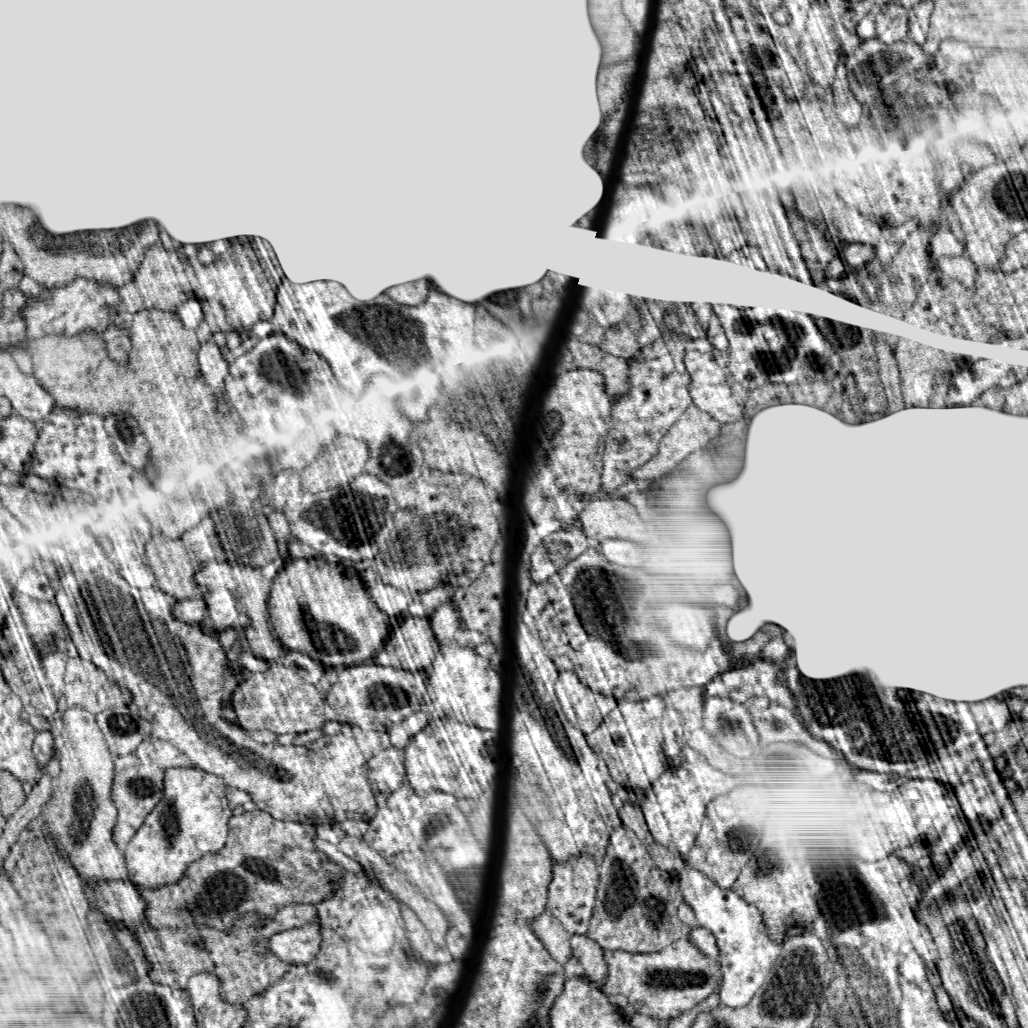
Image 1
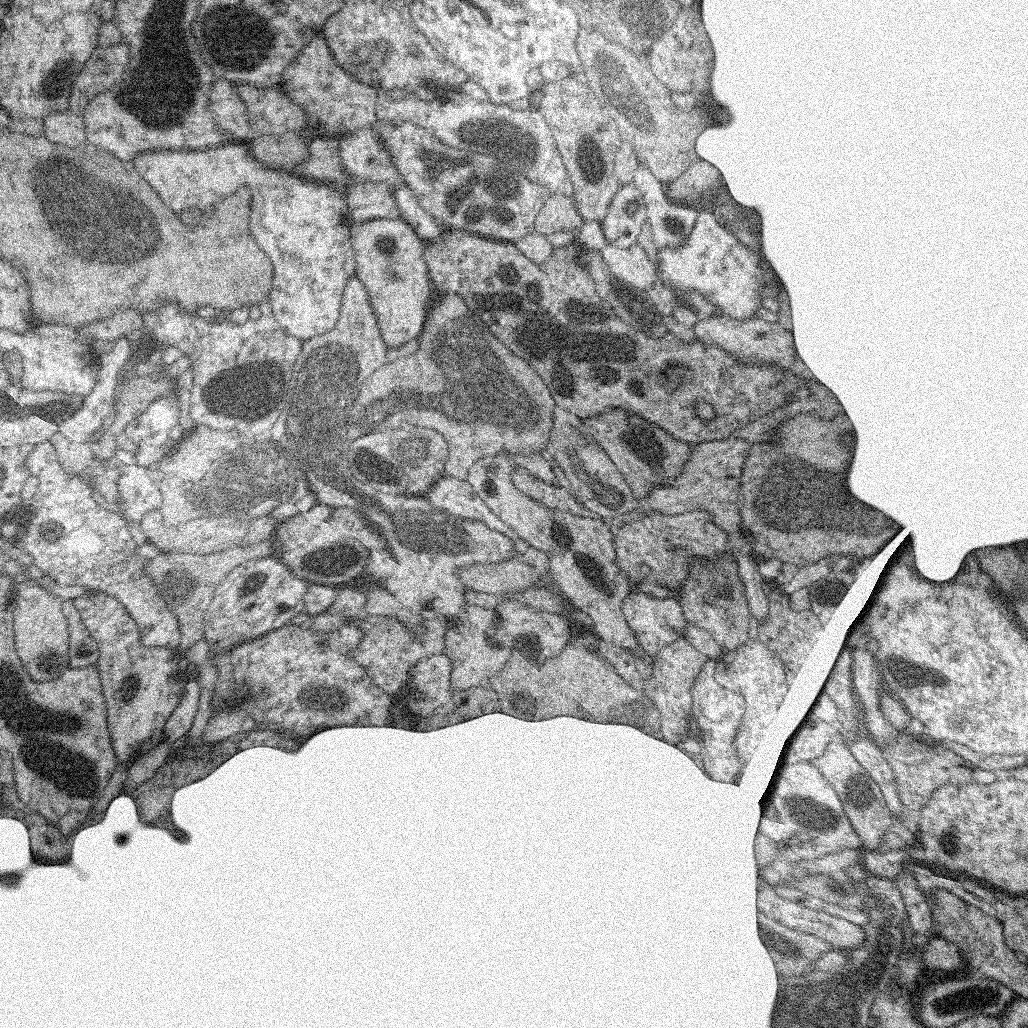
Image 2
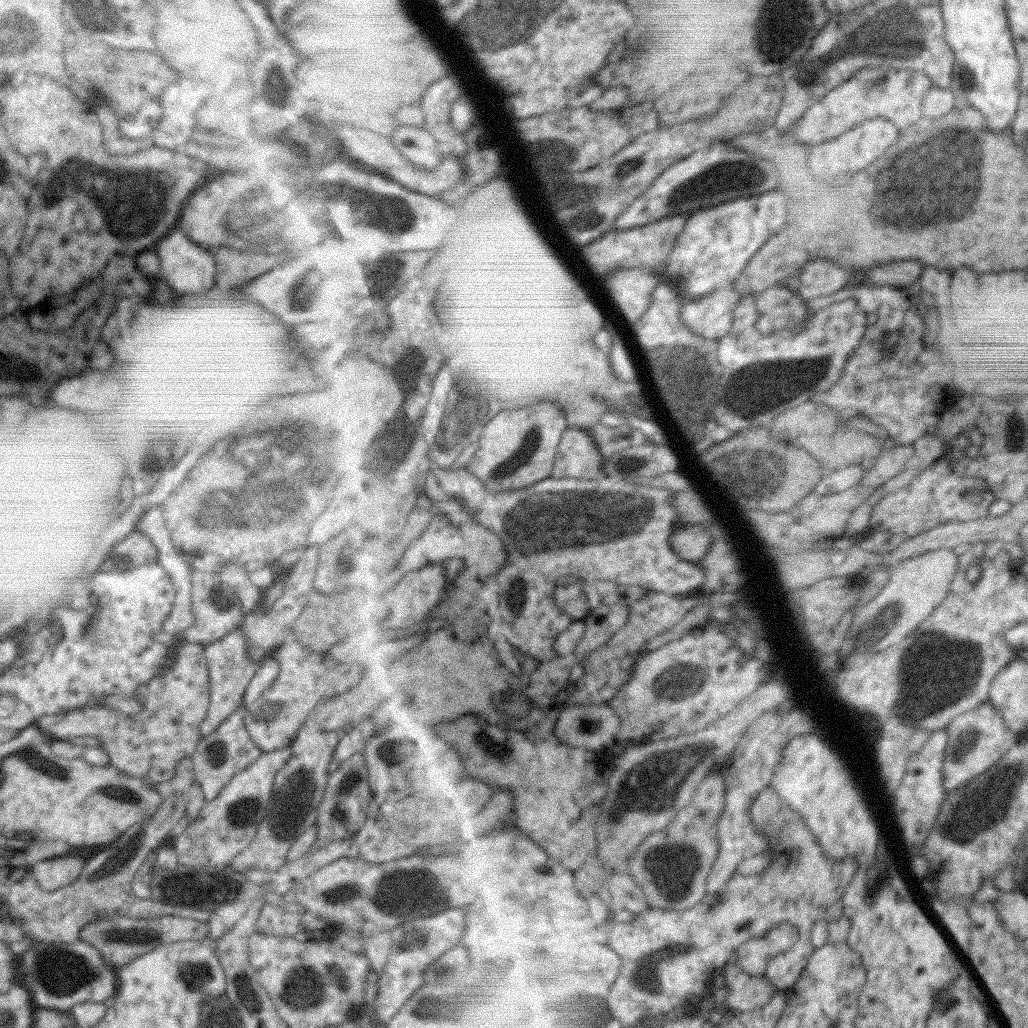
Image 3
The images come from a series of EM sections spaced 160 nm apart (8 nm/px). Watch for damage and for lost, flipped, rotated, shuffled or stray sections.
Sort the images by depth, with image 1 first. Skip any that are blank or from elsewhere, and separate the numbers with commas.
1, 2, 3

